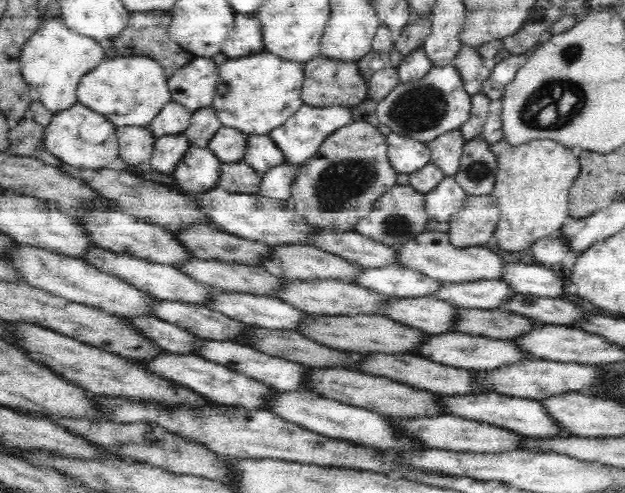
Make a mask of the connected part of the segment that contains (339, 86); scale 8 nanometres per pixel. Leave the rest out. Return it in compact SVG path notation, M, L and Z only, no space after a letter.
M315 57L305 63L307 77L303 83L303 103L307 105L340 105L346 108L359 105L364 99L368 99L368 81L359 72L356 61L343 61L325 57Z

